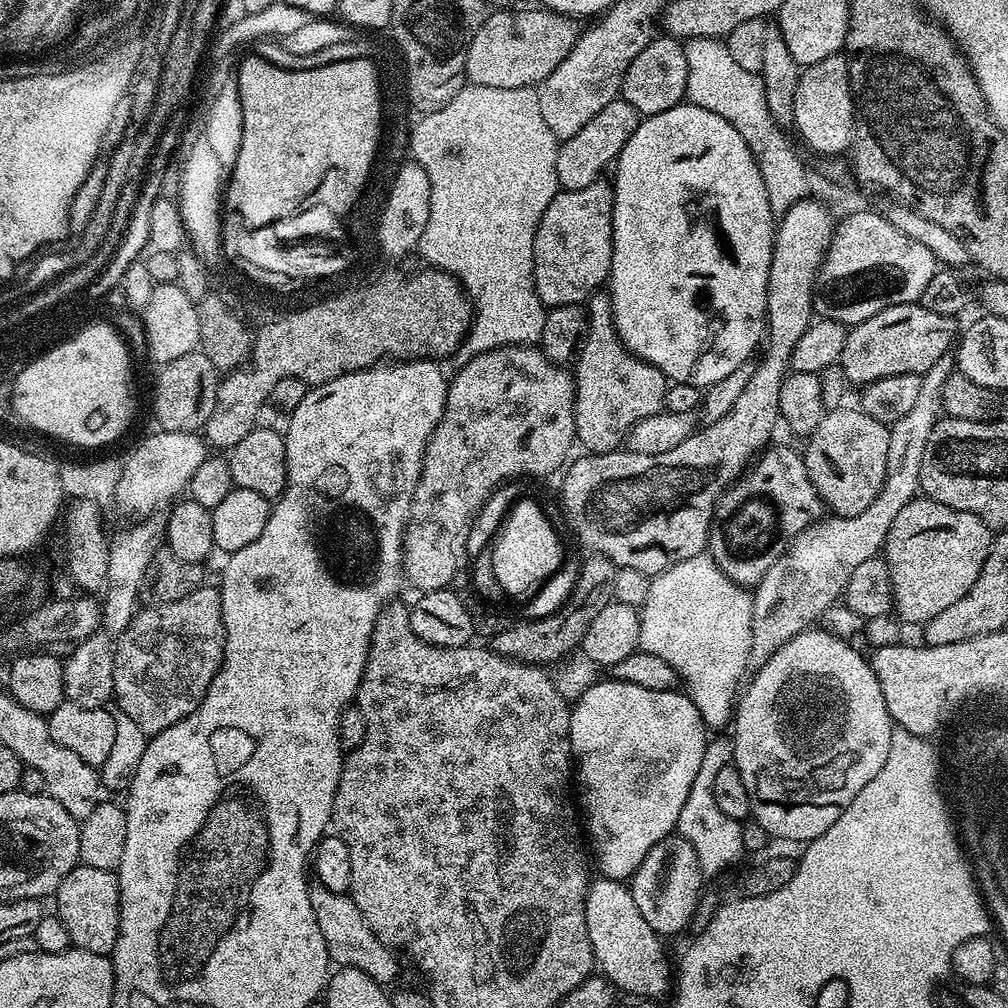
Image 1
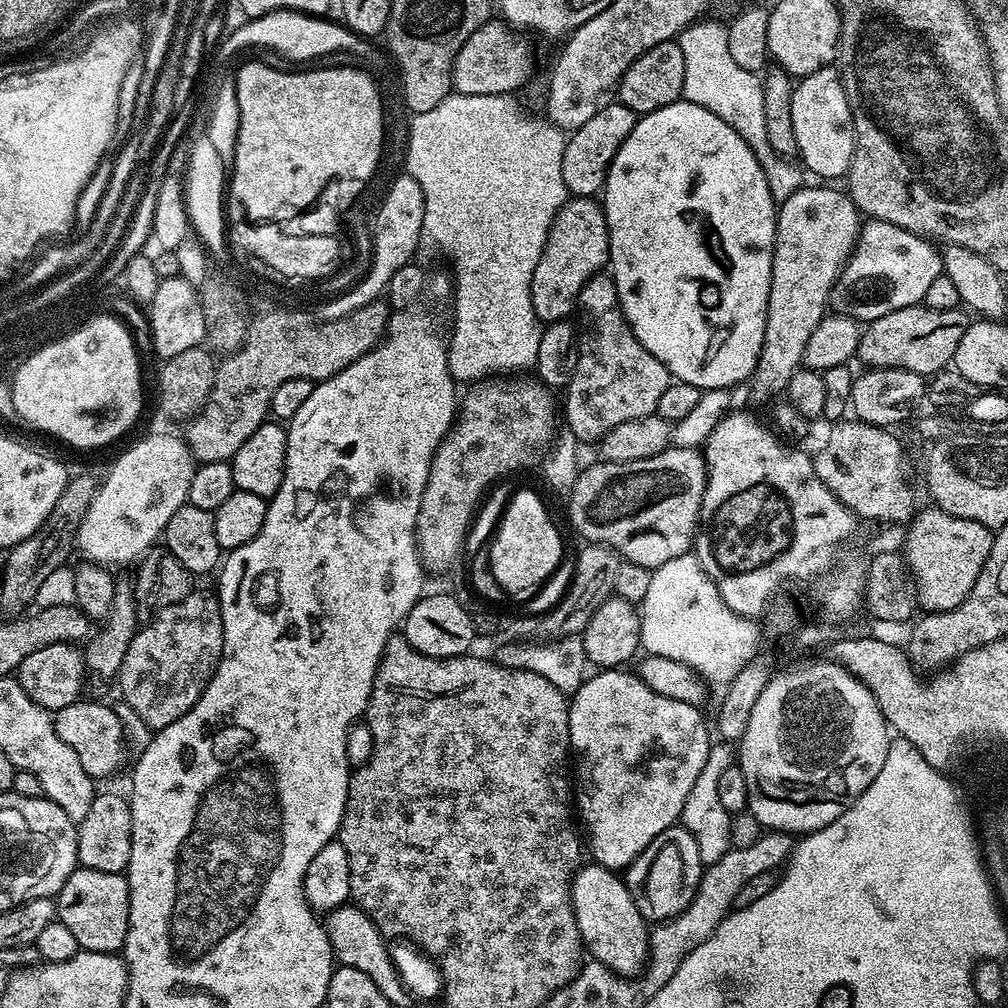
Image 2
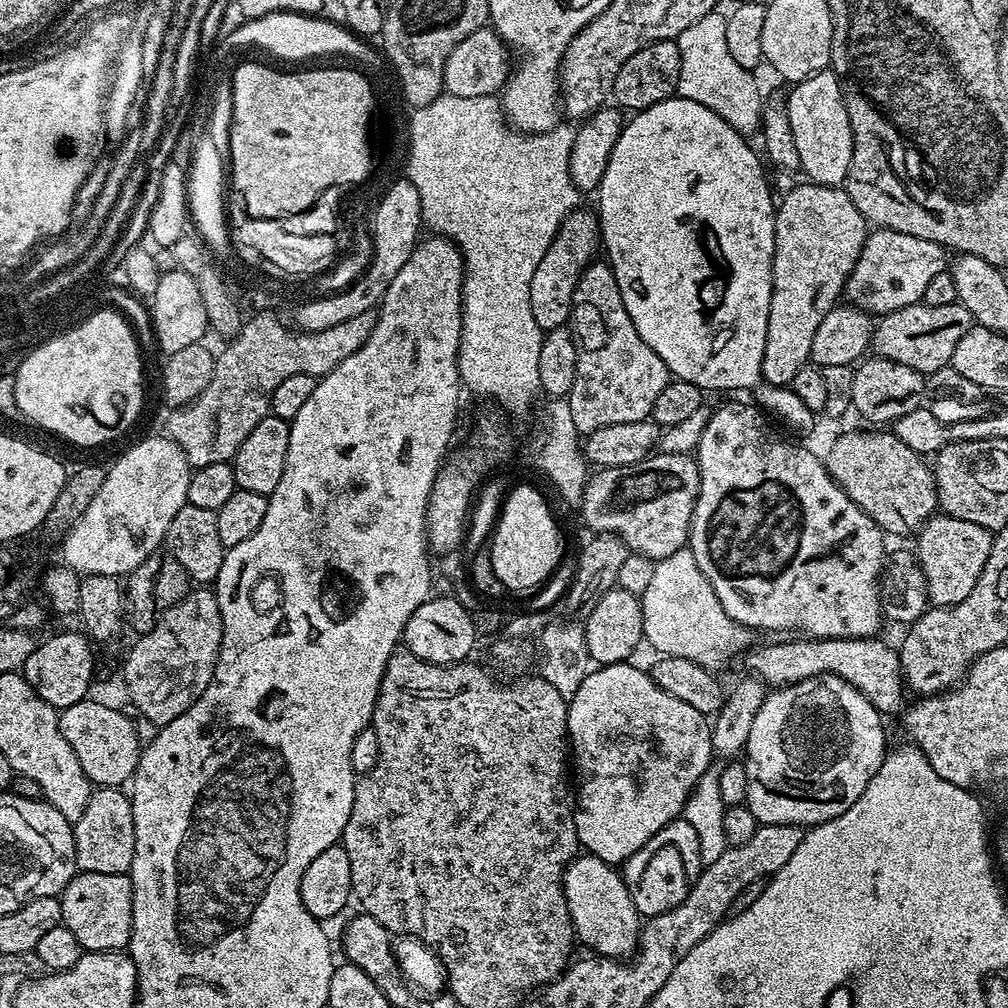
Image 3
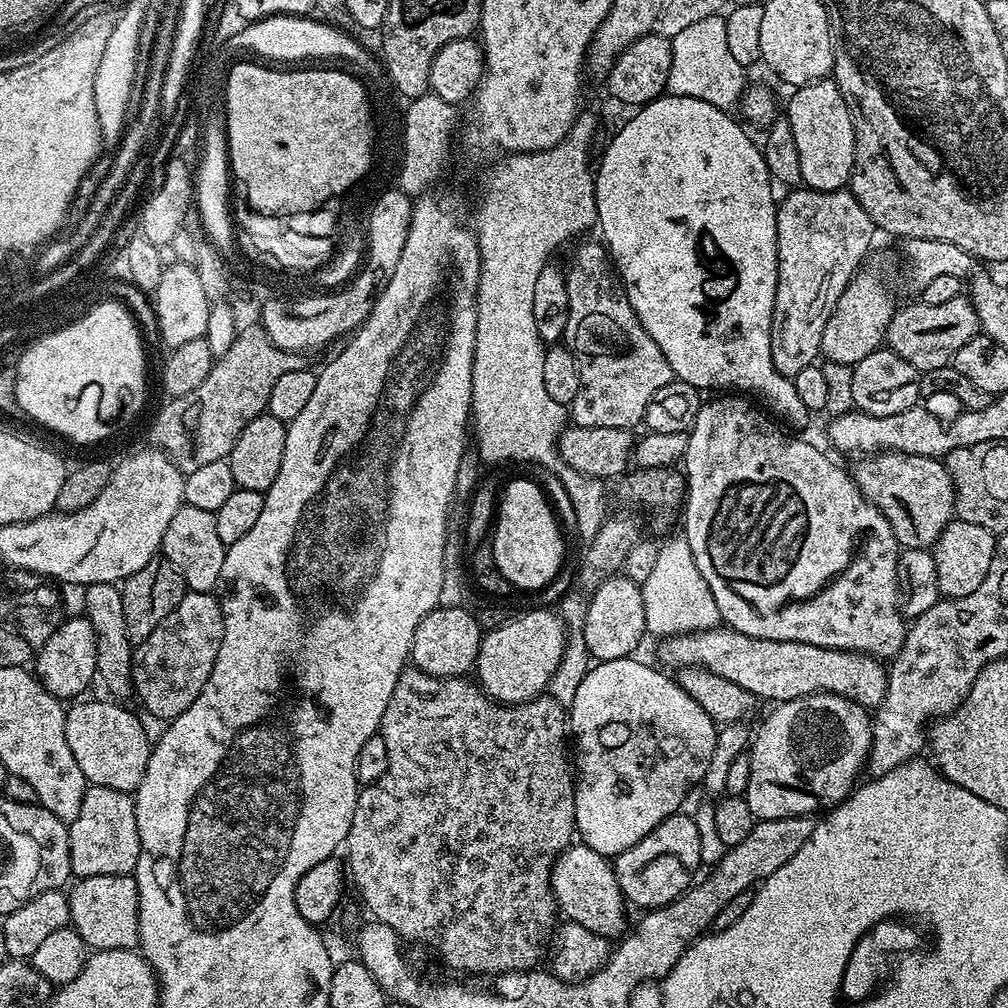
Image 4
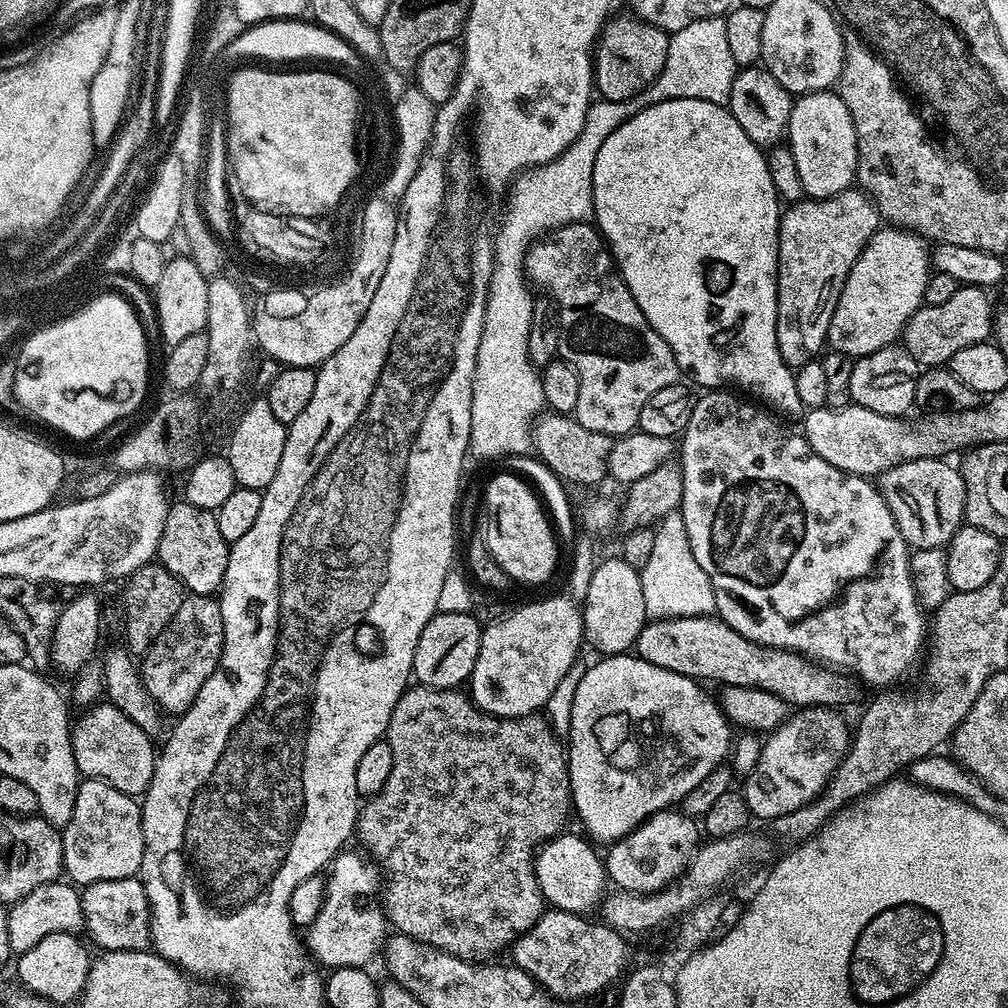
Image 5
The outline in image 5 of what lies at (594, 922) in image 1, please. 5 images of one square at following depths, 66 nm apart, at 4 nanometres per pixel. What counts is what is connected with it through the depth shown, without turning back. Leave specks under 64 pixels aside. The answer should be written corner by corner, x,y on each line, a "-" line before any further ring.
568,835
555,836
536,853
536,877
540,883
540,893
553,909
588,914
606,895
606,864
601,853
599,856
583,835

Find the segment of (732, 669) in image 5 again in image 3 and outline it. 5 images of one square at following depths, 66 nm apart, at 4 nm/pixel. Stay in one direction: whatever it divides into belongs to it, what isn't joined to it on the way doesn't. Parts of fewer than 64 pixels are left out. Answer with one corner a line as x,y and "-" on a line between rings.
792,638
785,644
764,644
761,648
753,647
747,653
748,668
753,677
764,681
768,686
783,686
786,684
803,684
815,681
822,676
837,676
850,686
854,686
882,714
896,712
904,700
906,685
900,671
900,654
895,647
883,644
880,638
865,638
863,640
822,640
819,638

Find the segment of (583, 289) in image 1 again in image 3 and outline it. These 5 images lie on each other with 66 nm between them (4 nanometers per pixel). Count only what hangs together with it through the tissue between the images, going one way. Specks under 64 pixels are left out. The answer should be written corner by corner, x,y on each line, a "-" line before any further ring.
577,210
565,218
555,238
550,242
546,254
542,254
542,262
538,262
534,278
530,278
530,310
534,310
534,322
538,322
544,332
563,328
571,321
574,290
582,273
597,259
596,251
599,253
602,248
597,213
584,211

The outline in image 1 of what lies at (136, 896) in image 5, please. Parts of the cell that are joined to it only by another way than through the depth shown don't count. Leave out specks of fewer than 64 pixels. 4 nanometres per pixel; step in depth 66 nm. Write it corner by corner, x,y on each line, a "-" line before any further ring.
83,862
77,864
56,887
55,900
55,915
66,926
66,934
70,934
75,947
103,956
111,954
120,929
120,878
113,869
98,870

